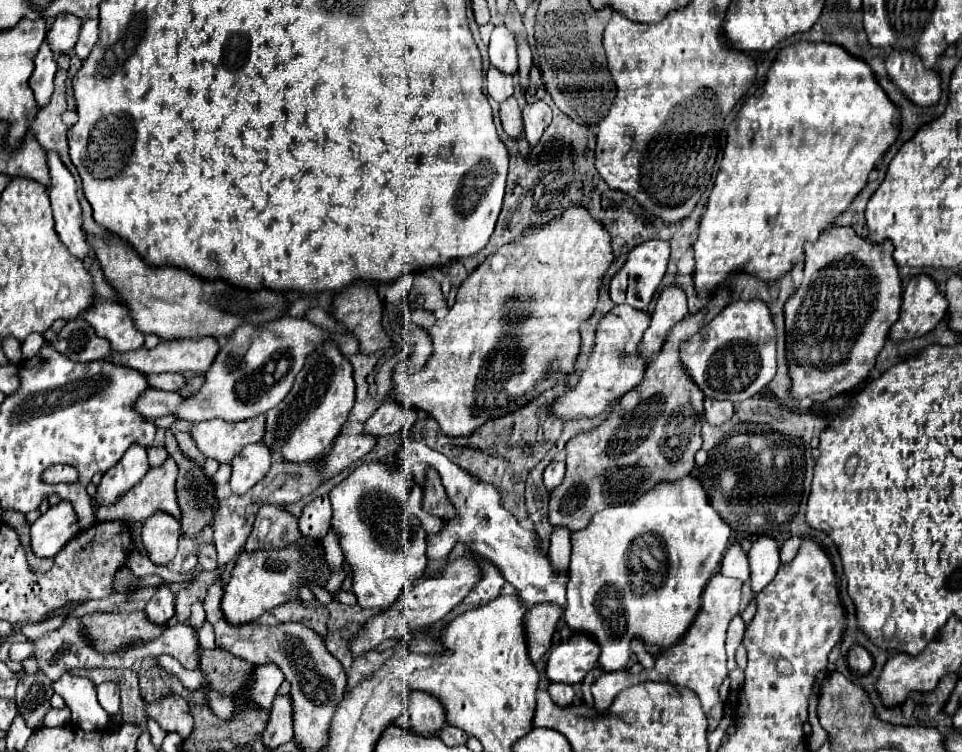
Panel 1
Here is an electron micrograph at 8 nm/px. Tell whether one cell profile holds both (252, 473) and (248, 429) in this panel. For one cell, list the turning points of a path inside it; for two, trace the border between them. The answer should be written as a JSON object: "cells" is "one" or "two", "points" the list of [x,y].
{"cells":"two","points":[[231,464],[232,459],[234,459],[234,457],[238,455],[238,453],[242,451],[244,447],[247,447],[248,445],[254,443],[262,442]]}

